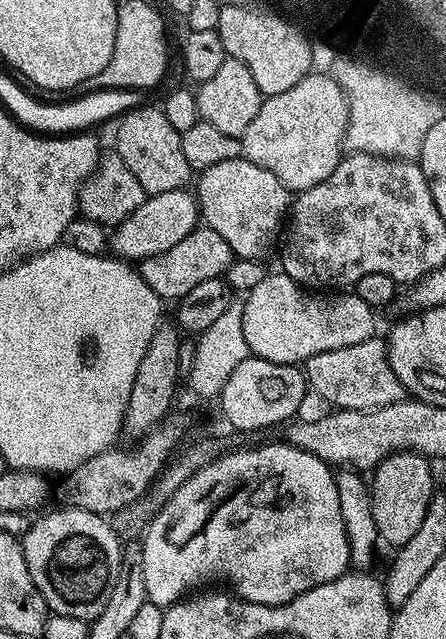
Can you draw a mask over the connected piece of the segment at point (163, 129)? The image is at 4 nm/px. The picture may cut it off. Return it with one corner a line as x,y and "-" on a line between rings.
138,105
120,115
117,126
117,146
115,152
131,168
131,176
143,184
146,195
172,190
184,190
190,185
191,171
187,159
183,157
181,133
171,128
164,109

